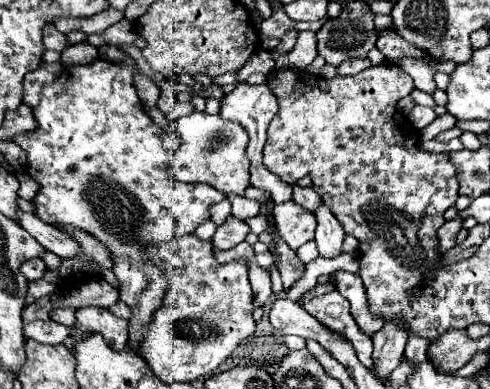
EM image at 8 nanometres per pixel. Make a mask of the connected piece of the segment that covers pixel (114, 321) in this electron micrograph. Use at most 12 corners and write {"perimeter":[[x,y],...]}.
{"perimeter":[[79,308],[71,338],[101,334],[127,346],[127,320],[107,308]]}

